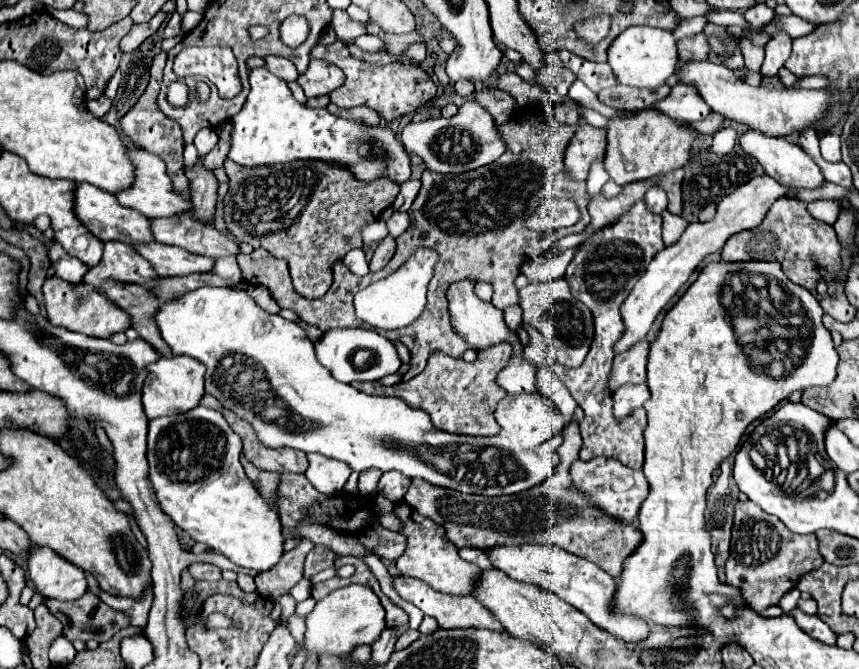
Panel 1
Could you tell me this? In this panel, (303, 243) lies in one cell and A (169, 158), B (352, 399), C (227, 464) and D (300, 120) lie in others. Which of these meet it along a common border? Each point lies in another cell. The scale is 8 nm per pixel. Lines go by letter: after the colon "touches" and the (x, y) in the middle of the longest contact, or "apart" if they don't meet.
A: apart
B: apart
C: apart
D: touches (317, 159)

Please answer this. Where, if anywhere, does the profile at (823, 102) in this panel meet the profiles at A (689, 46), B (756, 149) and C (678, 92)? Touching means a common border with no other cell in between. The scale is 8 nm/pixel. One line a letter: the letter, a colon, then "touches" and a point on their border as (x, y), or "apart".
A: touches (695, 59)
B: touches (762, 131)
C: touches (698, 94)

